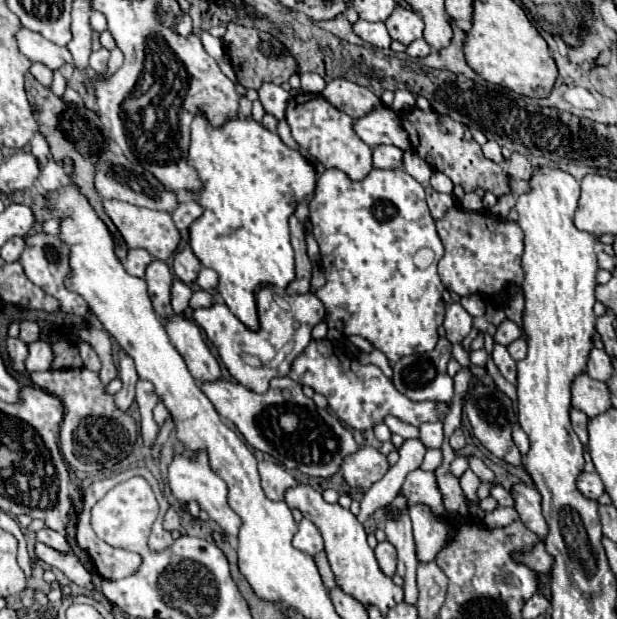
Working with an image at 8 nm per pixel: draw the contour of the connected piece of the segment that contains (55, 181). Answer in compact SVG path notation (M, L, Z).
M69 157L63 159L63 163L57 163L53 159L49 159L47 167L41 171L39 175L39 185L45 189L45 191L53 191L53 187L59 187L61 185L61 179L67 179L71 177L73 173L73 161Z

